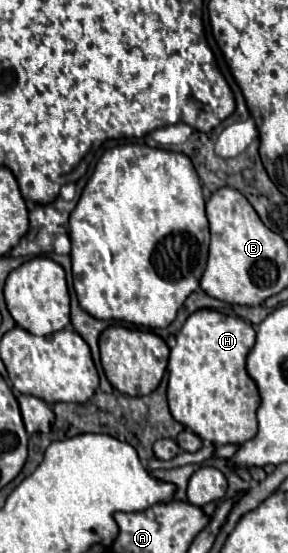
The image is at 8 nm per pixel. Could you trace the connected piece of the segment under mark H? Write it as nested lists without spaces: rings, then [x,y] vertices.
[[[199,309],[189,315],[185,325],[177,335],[177,345],[169,355],[169,387],[167,401],[171,415],[201,439],[209,439],[215,445],[245,443],[257,433],[257,409],[259,409],[259,389],[255,381],[247,375],[247,353],[255,345],[255,329],[249,321],[239,317],[229,317],[213,309]]]

